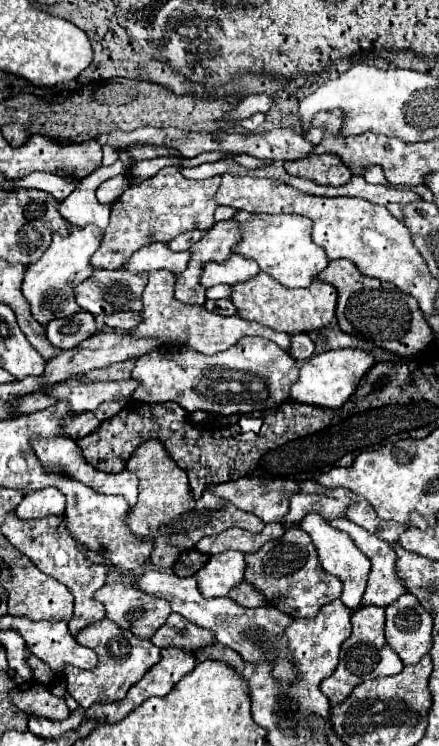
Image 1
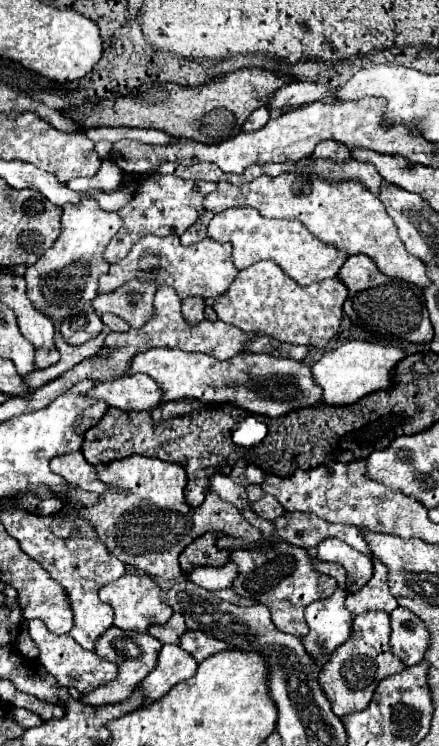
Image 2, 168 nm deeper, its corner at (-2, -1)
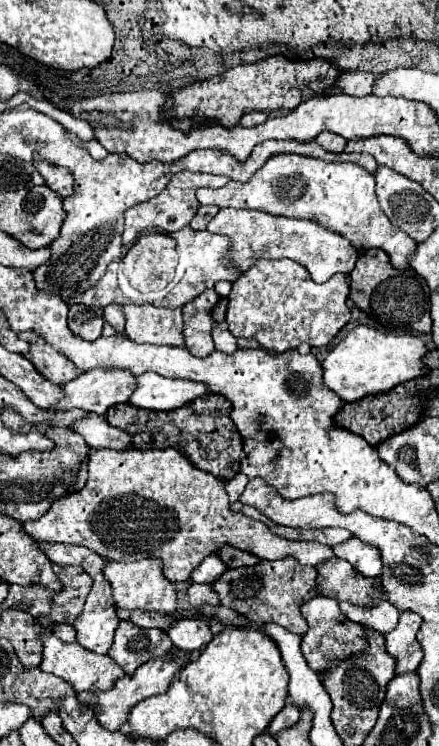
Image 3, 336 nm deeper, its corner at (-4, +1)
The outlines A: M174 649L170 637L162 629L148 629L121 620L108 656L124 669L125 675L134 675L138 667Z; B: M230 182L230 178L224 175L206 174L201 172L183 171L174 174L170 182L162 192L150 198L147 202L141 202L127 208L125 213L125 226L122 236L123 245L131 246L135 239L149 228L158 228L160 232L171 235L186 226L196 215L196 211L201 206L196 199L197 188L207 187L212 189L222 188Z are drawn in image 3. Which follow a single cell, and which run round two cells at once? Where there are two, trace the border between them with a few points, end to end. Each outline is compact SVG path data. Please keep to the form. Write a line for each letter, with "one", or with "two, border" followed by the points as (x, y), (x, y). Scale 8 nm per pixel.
A: one
B: one

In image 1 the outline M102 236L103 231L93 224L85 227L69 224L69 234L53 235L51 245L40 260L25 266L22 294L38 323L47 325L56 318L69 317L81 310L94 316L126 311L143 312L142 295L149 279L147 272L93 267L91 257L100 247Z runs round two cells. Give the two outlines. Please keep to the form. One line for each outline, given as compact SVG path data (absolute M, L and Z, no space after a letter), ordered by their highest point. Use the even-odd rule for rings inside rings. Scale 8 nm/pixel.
M69 224L69 234L52 236L51 245L44 251L40 260L25 266L22 294L28 300L32 316L41 325L47 325L56 318L69 317L81 311L76 302L74 288L89 279L95 271L91 257L101 245L103 231L93 224L78 227Z
M95 268L89 279L74 288L75 299L81 310L92 315L108 315L117 312L143 312L142 295L149 279L147 272L134 273L127 269L107 270Z

